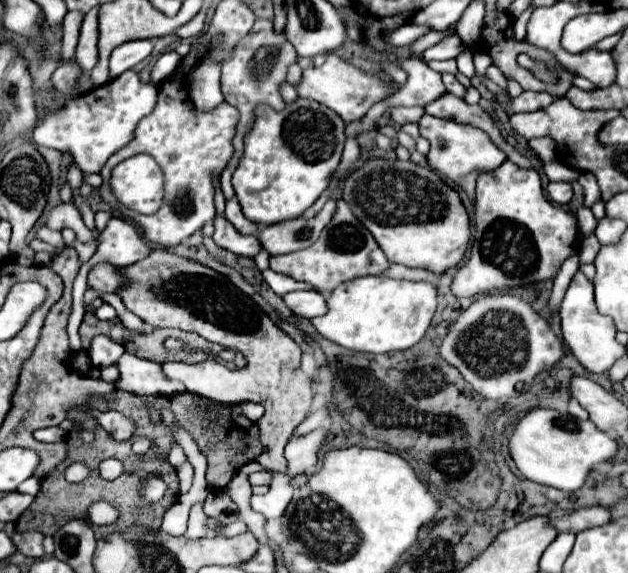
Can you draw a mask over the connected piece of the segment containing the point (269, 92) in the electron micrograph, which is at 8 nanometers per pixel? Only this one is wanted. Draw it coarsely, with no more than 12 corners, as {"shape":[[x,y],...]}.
{"shape":[[257,19],[221,63],[221,93],[239,111],[221,173],[225,199],[255,105],[283,109],[279,85],[297,61],[271,21]]}

